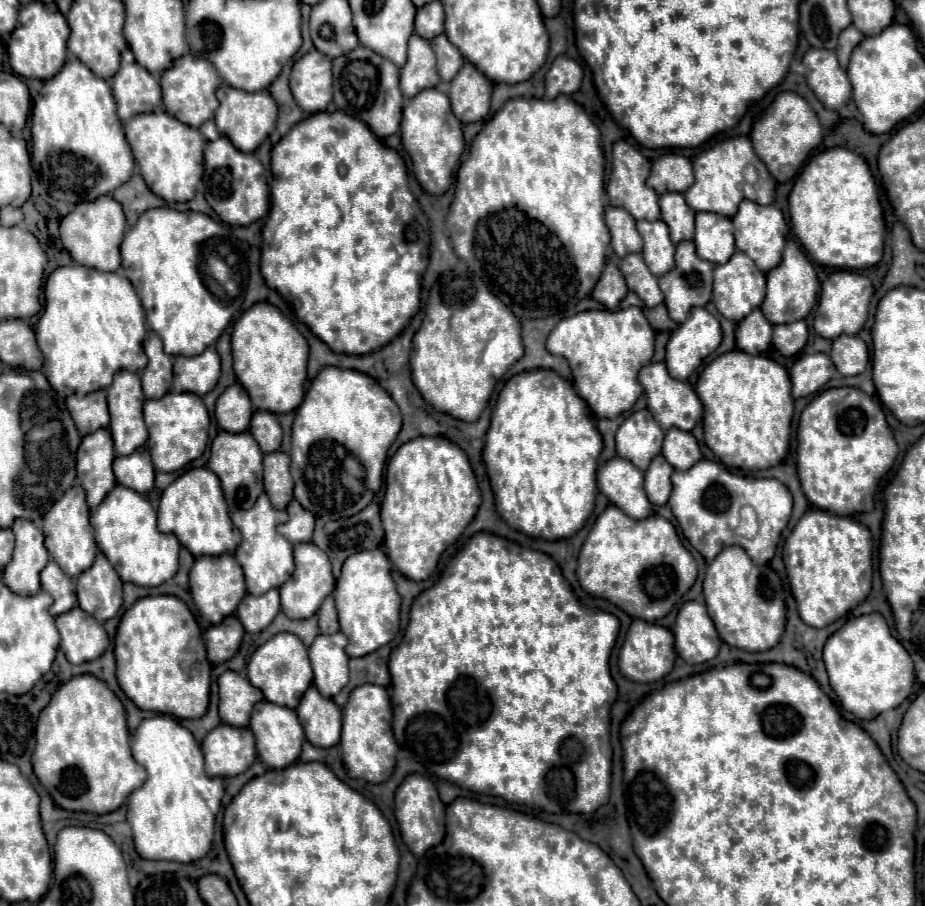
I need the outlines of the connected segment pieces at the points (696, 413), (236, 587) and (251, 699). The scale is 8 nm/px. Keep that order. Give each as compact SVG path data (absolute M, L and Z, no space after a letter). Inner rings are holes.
M650 363L650 365L642 367L640 373L638 373L638 381L646 391L648 409L652 411L654 419L660 423L660 427L664 431L670 429L670 427L690 431L696 425L696 421L702 417L702 403L700 403L698 395L696 395L696 391L692 389L692 385L686 383L686 381L672 379L668 375L664 363Z
M224 553L224 555L214 555L214 557L198 557L190 569L190 593L192 593L198 613L206 621L220 623L220 619L232 615L236 611L236 603L240 603L240 599L246 595L244 575L234 555Z
M224 671L218 677L218 711L224 723L232 723L232 727L246 727L254 703L264 699L258 687L234 671Z

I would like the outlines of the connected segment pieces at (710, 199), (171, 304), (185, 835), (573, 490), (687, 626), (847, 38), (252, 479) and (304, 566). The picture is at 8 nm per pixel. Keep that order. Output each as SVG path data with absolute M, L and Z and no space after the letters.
M734 137L716 143L714 147L702 151L694 161L694 185L684 193L688 205L694 211L714 211L720 215L732 217L740 199L752 199L756 203L772 203L776 181L768 175L768 169L756 153L752 151L752 143L748 137Z
M160 207L140 215L136 225L124 235L124 241L120 245L124 275L132 279L132 285L136 287L136 291L140 291L140 299L146 309L146 319L150 327L160 335L164 351L168 351L168 355L200 355L200 351L204 351L220 337L220 333L228 327L228 323L234 317L236 307L230 307L230 303L220 303L214 297L208 287L202 283L203 279L198 268L200 253L198 246L210 237L224 235L224 227L220 226L221 222L204 213L194 213L194 211L180 213L168 207Z
M154 715L138 725L132 733L132 757L148 773L144 785L130 793L126 811L138 855L142 859L178 863L202 859L212 845L214 819L224 795L224 779L210 779L206 775L200 745L170 715Z
M532 369L514 375L506 381L498 395L482 451L486 473L496 497L498 515L512 529L518 529L530 537L540 537L546 541L572 537L578 529L582 529L594 509L596 459L600 451L602 437L594 425L594 417L588 407L584 407L584 401L576 395L576 389L568 379L562 379L550 369Z
M684 603L676 615L672 631L674 649L686 663L704 663L718 655L722 641L716 635L716 627L702 603Z
M852 25L846 27L846 29L840 33L840 37L838 37L838 47L836 47L836 55L838 55L838 63L840 63L842 67L848 65L850 53L852 53L852 49L856 47L856 43L860 43L860 39L862 39L862 33L856 31L856 27L852 27Z
M248 431L218 433L210 445L208 469L218 475L230 511L252 507L252 503L264 491L264 487L262 487L262 451L260 451L260 447L256 447L256 441L252 439L252 435L248 435Z
M314 543L294 545L294 563L296 563L296 571L280 587L280 603L282 603L282 611L290 619L306 619L312 617L320 609L322 599L334 591L334 575L328 563L328 555L324 555L324 551L320 551Z

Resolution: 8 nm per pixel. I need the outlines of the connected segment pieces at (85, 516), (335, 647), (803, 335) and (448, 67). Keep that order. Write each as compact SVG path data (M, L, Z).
M80 485L70 487L42 517L42 531L44 531L44 545L52 559L60 563L62 571L70 577L80 575L92 565L92 559L98 553L98 545L92 535L90 527L90 509L86 505L86 493Z
M342 633L336 635L318 635L314 639L314 643L310 645L308 653L310 653L310 661L312 661L312 669L314 669L314 685L322 695L334 697L346 683L348 683L348 655L344 651L346 647L346 637Z
M794 321L786 325L774 325L772 345L778 349L780 355L792 357L798 355L808 339L808 327L804 321Z
M442 33L436 39L430 41L432 51L438 57L438 73L444 81L452 79L452 75L456 75L456 71L460 69L460 63L464 63L462 53L448 41L448 37Z

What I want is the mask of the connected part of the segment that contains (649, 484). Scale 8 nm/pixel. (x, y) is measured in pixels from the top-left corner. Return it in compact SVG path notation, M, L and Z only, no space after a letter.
M658 455L656 459L652 459L650 467L644 473L644 489L648 495L648 501L652 505L666 505L668 495L670 495L670 475L672 475L674 467L662 457Z

